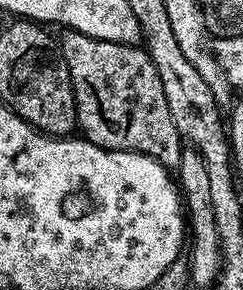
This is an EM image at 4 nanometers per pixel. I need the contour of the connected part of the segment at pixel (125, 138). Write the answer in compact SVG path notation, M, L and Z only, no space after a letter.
M67 30L64 35L64 38L58 39L57 45L69 68L75 93L77 126L82 137L106 150L141 152L148 154L162 166L178 167L185 143L177 132L177 124L173 124L173 115L169 112L169 100L165 100L165 88L161 86L161 76L157 74L157 68L147 55L146 49L139 44L97 40L76 30Z

